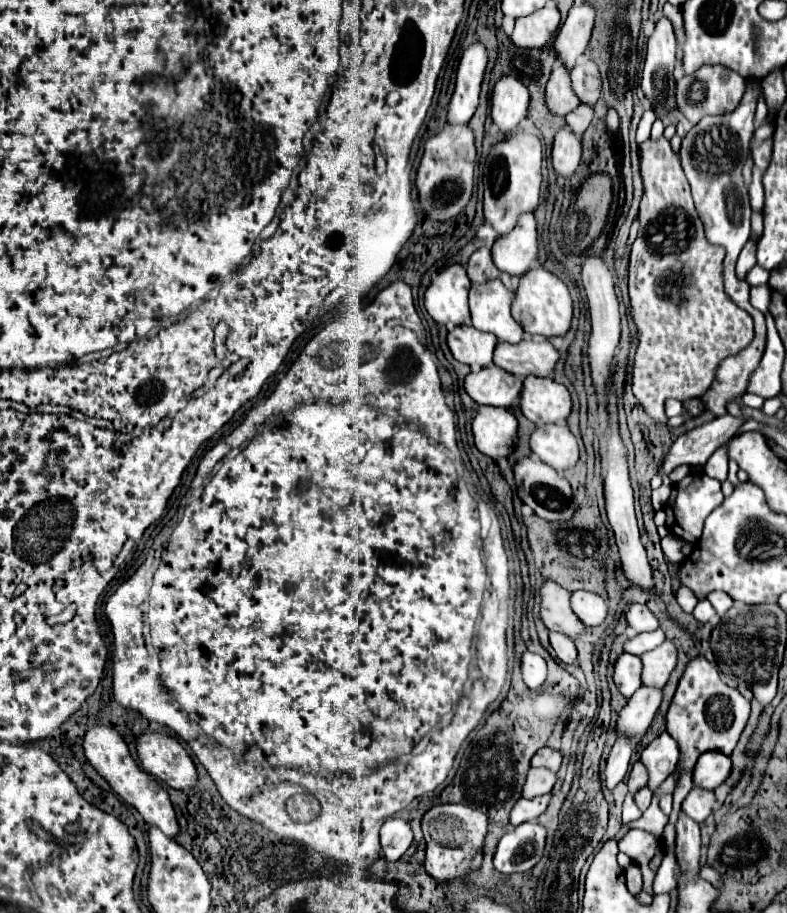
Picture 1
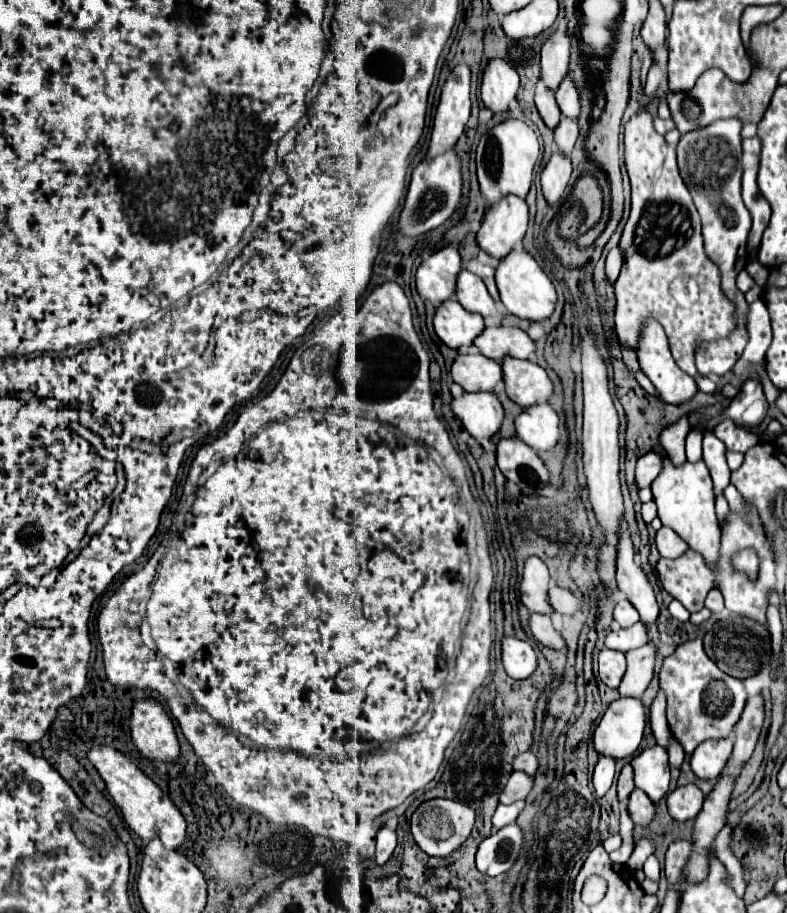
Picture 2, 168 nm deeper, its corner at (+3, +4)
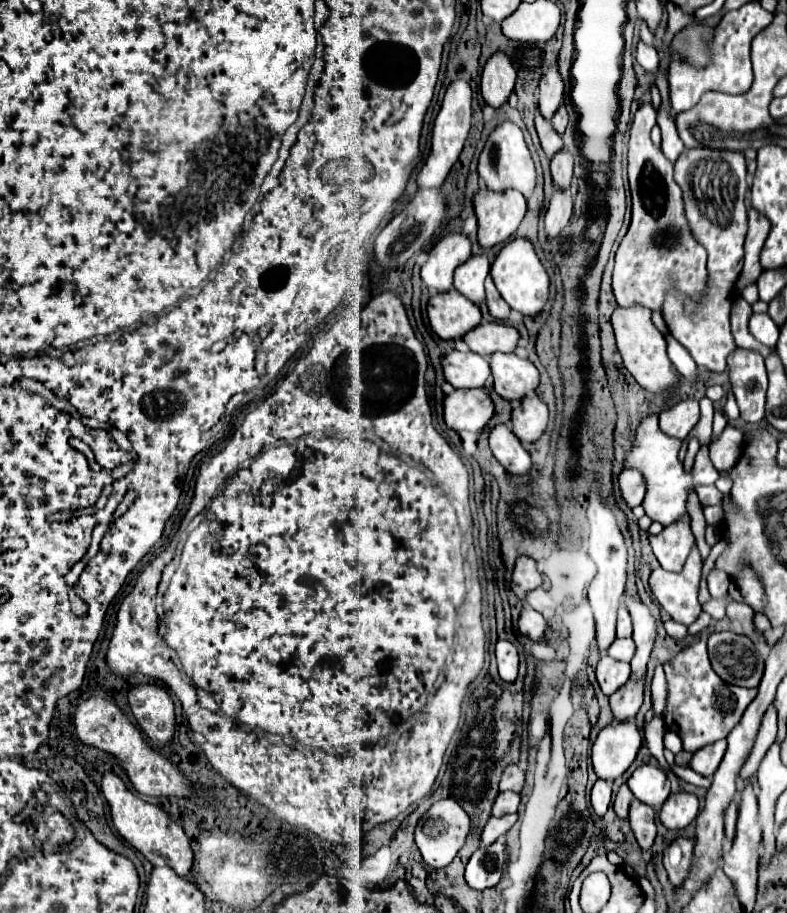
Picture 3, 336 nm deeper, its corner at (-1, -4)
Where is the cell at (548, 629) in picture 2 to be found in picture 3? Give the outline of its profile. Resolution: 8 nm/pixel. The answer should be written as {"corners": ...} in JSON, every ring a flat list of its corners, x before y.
{"corners":[[525,604,519,616,519,632,531,638,533,642,539,642,545,636,545,630,547,630,545,618,539,612,535,612,531,606]]}

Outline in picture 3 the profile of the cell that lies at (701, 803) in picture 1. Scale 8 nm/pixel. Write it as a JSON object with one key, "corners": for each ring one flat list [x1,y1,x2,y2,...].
{"corners":[[679,792,679,794,671,794,667,802,661,806,659,820,669,830,681,830,687,824,691,824,697,814,699,814,697,796,689,792]]}

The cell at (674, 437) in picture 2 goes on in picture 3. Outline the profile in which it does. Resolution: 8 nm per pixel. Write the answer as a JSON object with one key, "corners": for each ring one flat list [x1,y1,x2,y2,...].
{"corners":[[683,400,659,416,659,428,667,436,685,440,687,434,697,424,697,420,699,420,699,402]]}

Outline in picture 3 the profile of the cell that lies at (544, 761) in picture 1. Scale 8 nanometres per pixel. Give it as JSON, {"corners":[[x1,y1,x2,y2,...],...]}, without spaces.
{"corners":[[509,764,503,772,503,778,501,778,501,784,499,784,499,790,505,792,505,790,515,790,515,792,521,792,525,786,525,770,517,764]]}

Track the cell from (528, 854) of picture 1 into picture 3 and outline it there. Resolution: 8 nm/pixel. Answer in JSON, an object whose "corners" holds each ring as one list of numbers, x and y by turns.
{"corners":[[499,838,495,844,487,848,479,848,469,858,469,864,465,868,467,884,475,890,493,888,501,880,507,860,509,860,509,846,505,838]]}

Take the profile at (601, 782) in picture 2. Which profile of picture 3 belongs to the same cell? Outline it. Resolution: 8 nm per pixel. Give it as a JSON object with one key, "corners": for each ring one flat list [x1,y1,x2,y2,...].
{"corners":[[597,780,591,790,591,808,597,816,603,816,611,804,611,780]]}

